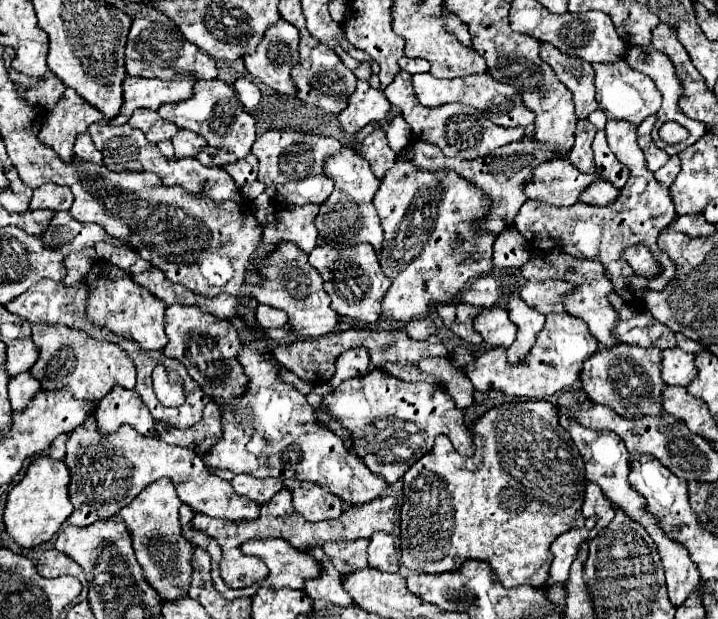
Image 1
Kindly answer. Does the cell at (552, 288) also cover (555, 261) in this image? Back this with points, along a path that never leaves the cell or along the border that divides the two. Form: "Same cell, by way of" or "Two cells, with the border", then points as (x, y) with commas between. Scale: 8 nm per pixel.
Two cells, with the border (527, 281), (536, 280), (537, 282), (543, 282), (545, 278), (555, 278), (573, 283), (575, 287), (574, 293), (570, 297), (565, 298), (564, 305)

